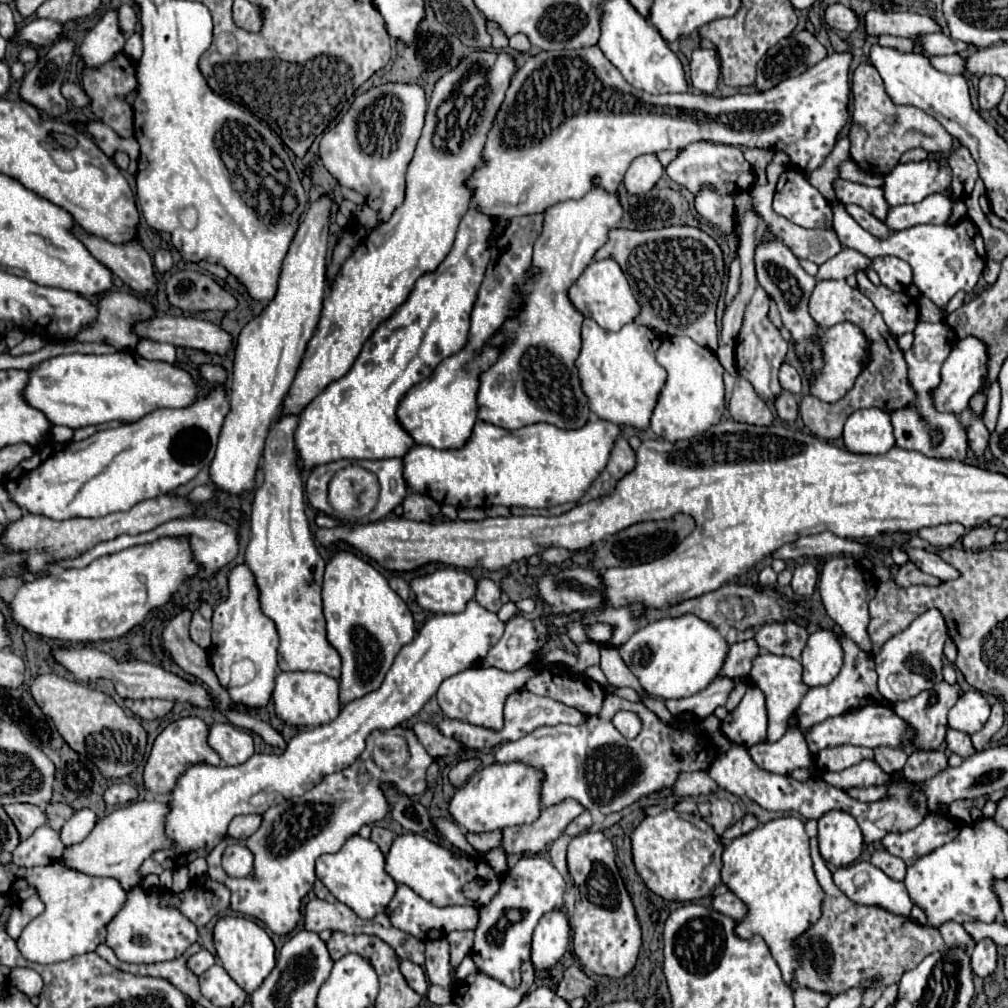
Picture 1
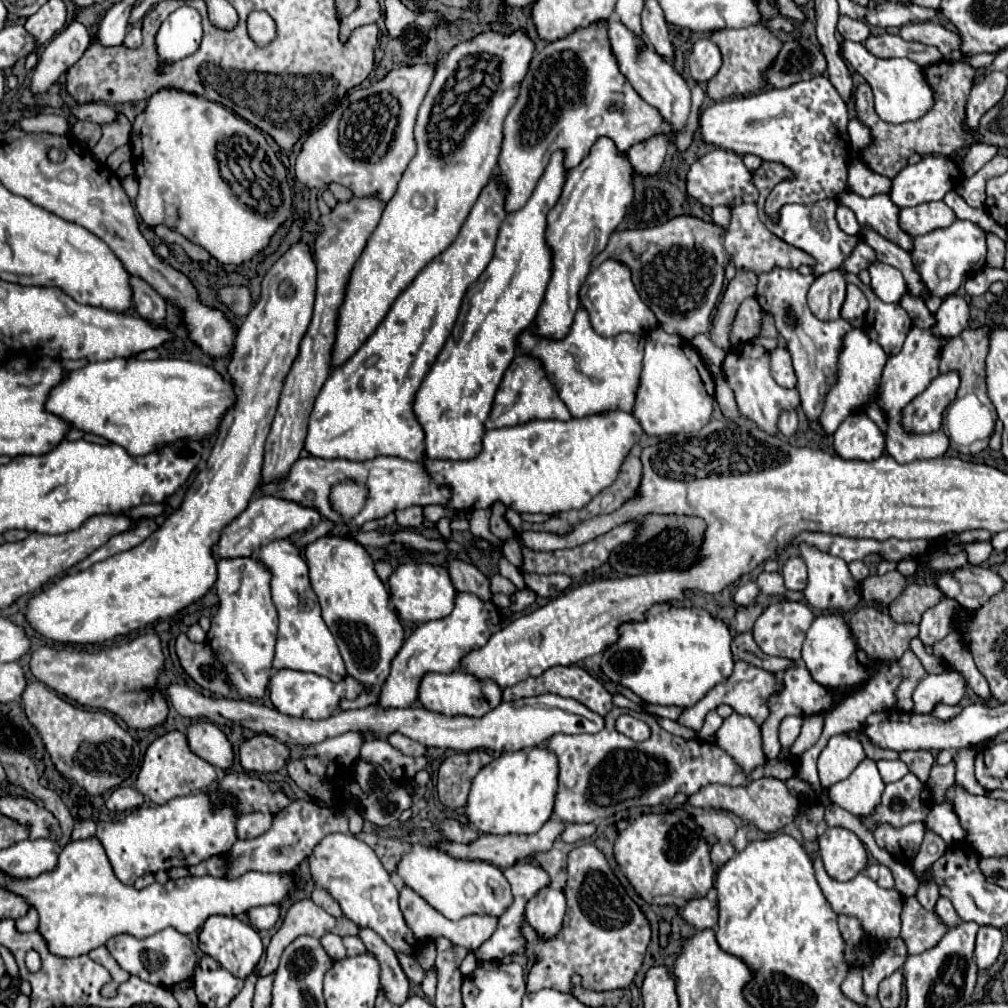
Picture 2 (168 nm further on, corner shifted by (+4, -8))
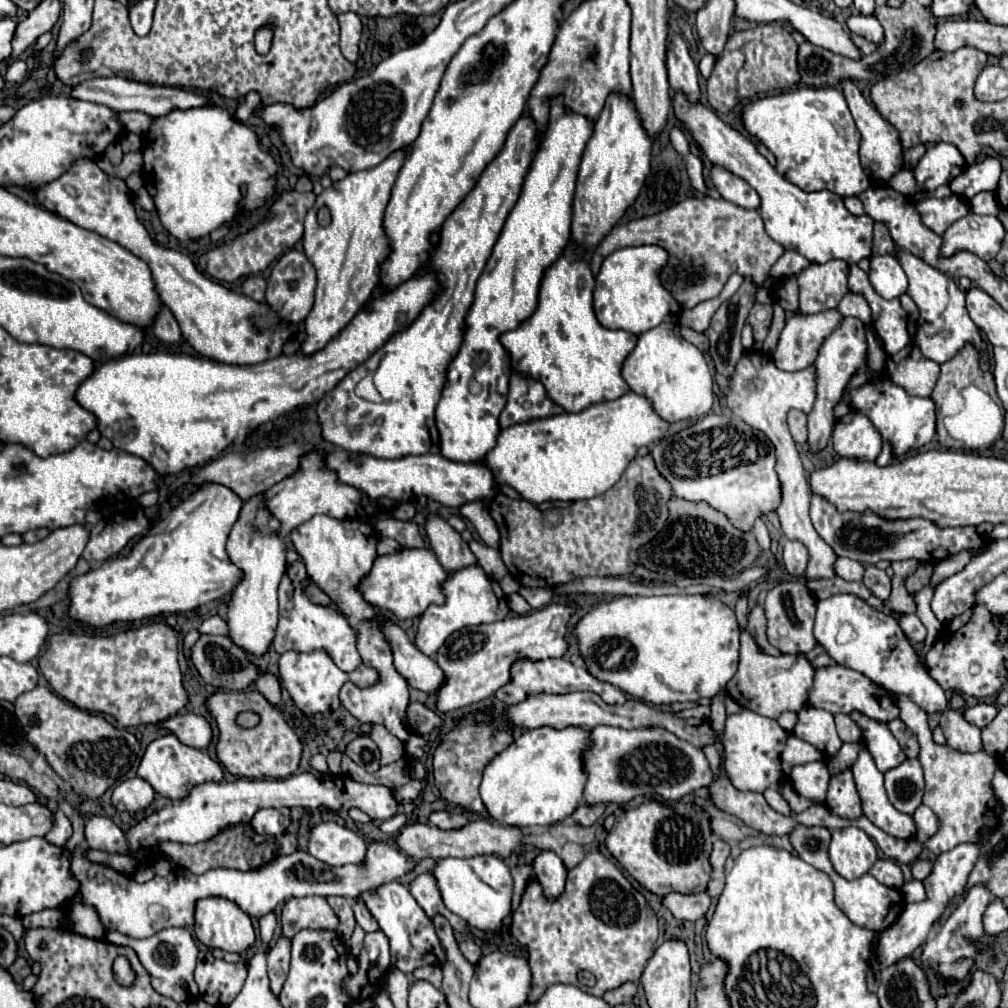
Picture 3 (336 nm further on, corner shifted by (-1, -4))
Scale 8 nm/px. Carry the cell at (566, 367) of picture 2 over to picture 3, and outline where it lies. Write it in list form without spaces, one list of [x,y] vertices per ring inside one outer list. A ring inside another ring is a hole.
[[[567,245],[561,259],[545,271],[535,313],[517,329],[501,335],[501,343],[511,355],[511,367],[543,381],[547,395],[569,413],[579,413],[591,403],[611,401],[629,393],[621,369],[637,345],[637,335],[599,325],[591,303],[593,287],[595,279],[589,263],[581,259],[575,245]]]

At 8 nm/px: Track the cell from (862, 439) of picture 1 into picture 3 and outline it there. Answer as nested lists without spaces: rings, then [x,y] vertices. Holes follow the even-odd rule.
[[[853,411],[835,423],[833,447],[841,457],[863,457],[875,461],[881,453],[881,435],[867,415]]]

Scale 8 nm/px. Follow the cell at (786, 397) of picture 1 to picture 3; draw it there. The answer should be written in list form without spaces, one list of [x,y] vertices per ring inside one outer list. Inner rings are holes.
[[[789,411],[787,425],[789,425],[789,431],[797,443],[807,441],[807,415],[803,411]]]

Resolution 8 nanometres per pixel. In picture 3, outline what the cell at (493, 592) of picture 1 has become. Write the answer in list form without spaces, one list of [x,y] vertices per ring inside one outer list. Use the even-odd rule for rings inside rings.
[[[429,515],[425,531],[427,531],[427,537],[431,541],[431,549],[435,551],[437,559],[441,557],[441,565],[447,573],[455,573],[463,567],[477,565],[477,559],[471,553],[469,545],[441,517]]]

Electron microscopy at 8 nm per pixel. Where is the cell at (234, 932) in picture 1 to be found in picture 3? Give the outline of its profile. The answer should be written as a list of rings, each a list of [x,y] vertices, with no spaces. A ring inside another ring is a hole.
[[[209,897],[197,901],[195,909],[195,935],[205,947],[217,947],[229,953],[247,953],[249,947],[255,945],[255,929],[245,911],[241,911],[233,901],[221,897]]]

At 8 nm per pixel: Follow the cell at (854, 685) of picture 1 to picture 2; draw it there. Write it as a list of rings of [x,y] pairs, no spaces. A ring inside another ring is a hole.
[[[824,715],[806,717],[798,739],[790,747],[790,753],[794,753],[794,757],[800,757],[806,749],[810,749],[818,741],[818,737],[822,733],[822,725],[824,725]]]

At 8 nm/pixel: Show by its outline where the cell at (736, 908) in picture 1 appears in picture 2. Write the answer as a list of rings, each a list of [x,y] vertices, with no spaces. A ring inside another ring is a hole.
[[[706,897],[688,901],[682,909],[680,909],[680,917],[692,925],[694,929],[702,931],[702,929],[710,929],[716,925],[718,921],[718,905],[716,901],[710,901]]]

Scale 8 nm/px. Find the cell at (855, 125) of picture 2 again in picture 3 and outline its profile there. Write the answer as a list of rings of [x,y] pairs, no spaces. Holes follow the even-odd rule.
[[[843,79],[841,81],[843,87],[843,95],[849,103],[851,115],[857,123],[857,129],[861,133],[861,165],[865,171],[869,171],[871,179],[879,177],[879,179],[889,179],[891,175],[895,175],[901,167],[903,167],[903,157],[901,157],[901,143],[899,143],[899,135],[895,131],[893,125],[889,125],[861,95],[861,91],[857,89],[857,85],[851,79]]]

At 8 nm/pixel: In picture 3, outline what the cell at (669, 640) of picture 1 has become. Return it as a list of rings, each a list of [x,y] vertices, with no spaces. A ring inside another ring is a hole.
[[[635,595],[635,597],[619,597],[619,599],[613,599],[611,603],[597,605],[585,617],[581,617],[581,621],[573,627],[573,635],[579,641],[581,655],[583,655],[585,663],[587,663],[587,669],[589,669],[589,673],[593,677],[597,677],[601,681],[607,681],[607,683],[619,687],[621,691],[625,691],[625,693],[629,693],[629,695],[633,695],[637,699],[643,699],[647,703],[653,703],[653,705],[669,705],[669,703],[675,703],[675,701],[697,701],[701,697],[715,697],[721,689],[725,689],[725,685],[737,673],[737,663],[739,663],[739,623],[735,619],[733,609],[729,609],[725,603],[721,603],[715,597],[705,597],[705,595],[661,595],[661,597]]]

